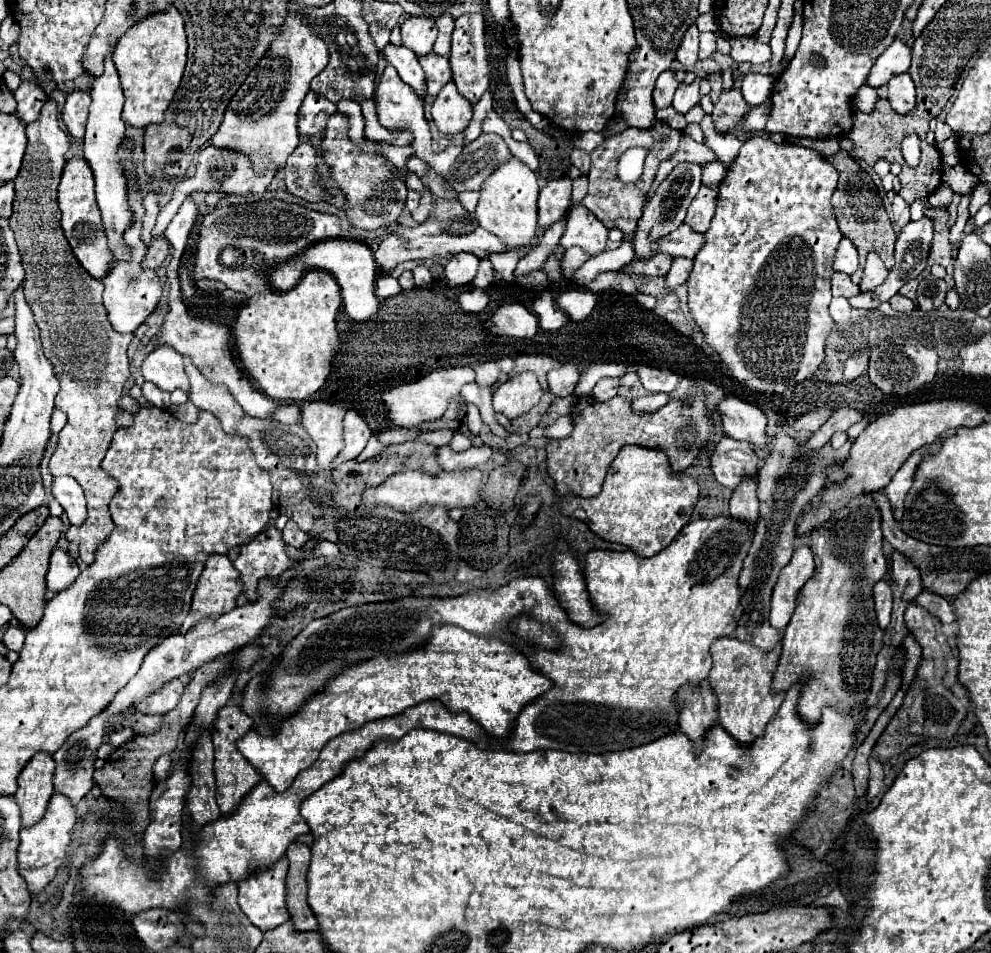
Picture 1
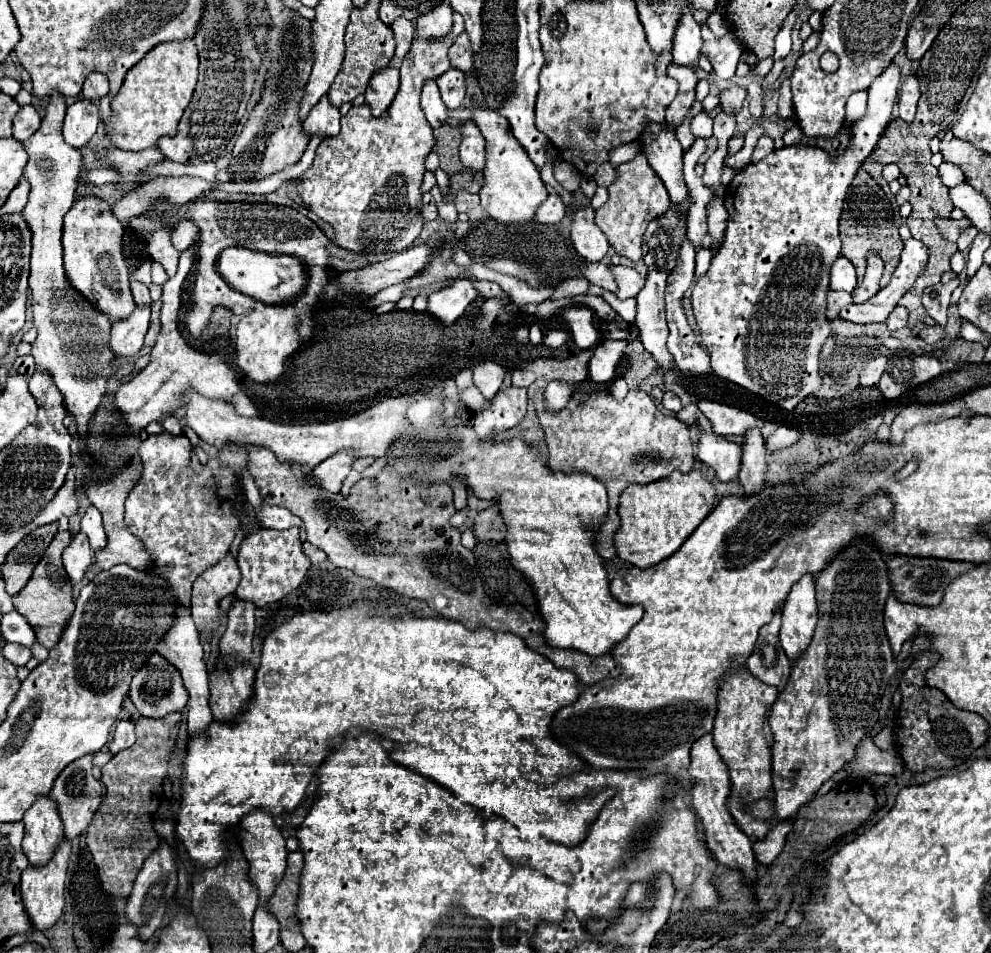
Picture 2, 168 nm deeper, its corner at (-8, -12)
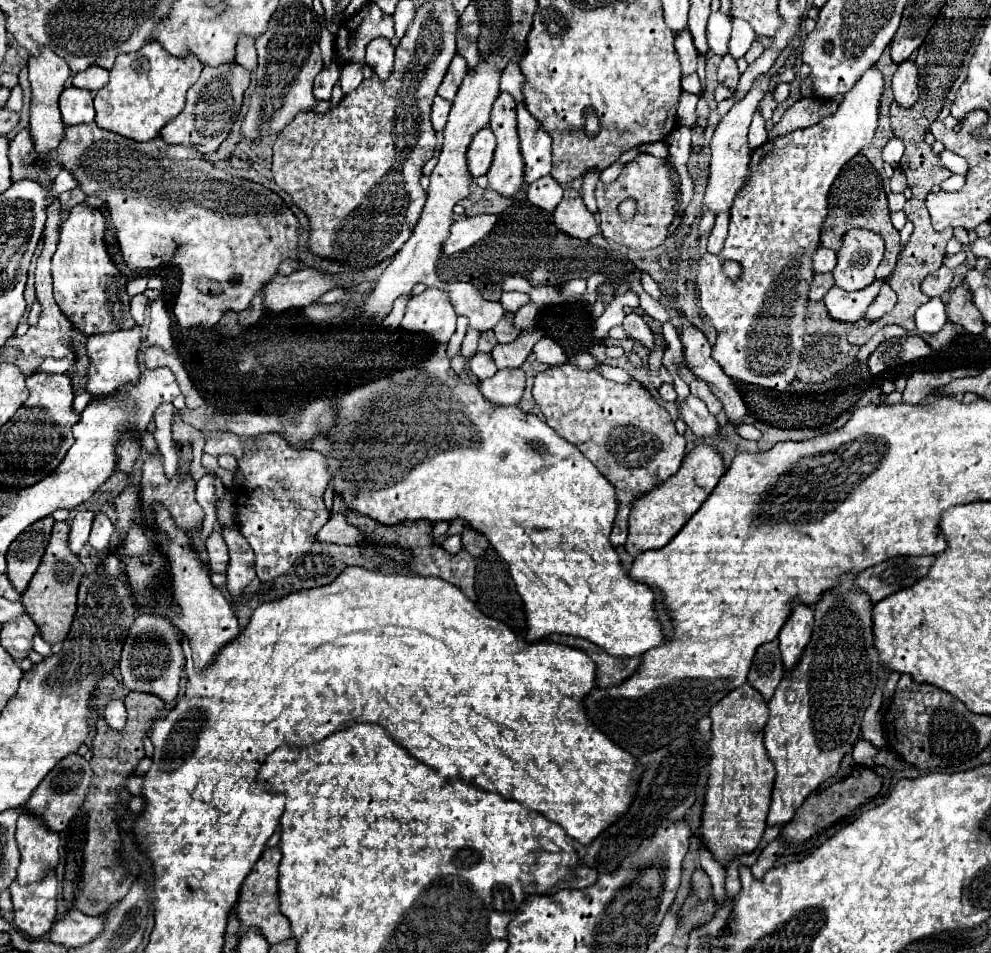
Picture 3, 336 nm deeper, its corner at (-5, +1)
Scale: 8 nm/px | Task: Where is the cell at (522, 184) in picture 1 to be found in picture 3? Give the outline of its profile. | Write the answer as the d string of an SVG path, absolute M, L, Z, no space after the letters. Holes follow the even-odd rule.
M500 92L492 106L490 114L490 128L496 136L496 150L494 150L494 160L492 166L486 172L488 186L490 190L502 194L502 196L514 196L516 192L526 188L524 182L524 156L520 152L520 140L518 140L518 130L516 130L516 102L508 92Z

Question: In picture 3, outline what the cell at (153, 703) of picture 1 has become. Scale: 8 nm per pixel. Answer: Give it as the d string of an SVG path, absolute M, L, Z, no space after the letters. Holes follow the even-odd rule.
M140 614L136 618L136 624L132 626L132 632L128 634L120 658L120 672L124 686L128 690L154 694L164 702L174 702L180 690L182 666L184 666L184 654L180 646L180 634L176 632L176 628L166 620L156 620L156 616Z

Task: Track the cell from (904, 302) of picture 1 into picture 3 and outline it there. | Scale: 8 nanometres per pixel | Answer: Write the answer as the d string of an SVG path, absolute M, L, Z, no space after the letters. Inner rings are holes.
M884 284L884 288L880 290L880 294L876 296L876 300L870 304L868 312L864 314L864 318L866 320L878 320L878 318L882 318L884 314L888 314L896 306L896 300L898 300L896 292L888 284Z

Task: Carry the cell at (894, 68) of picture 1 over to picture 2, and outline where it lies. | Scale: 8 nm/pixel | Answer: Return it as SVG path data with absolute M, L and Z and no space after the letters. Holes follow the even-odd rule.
M889 65L885 69L885 73L881 73L871 85L869 85L869 101L867 101L867 113L855 121L851 125L851 141L847 143L843 155L839 157L831 157L827 151L819 149L819 147L811 147L811 145L793 145L793 147L783 147L783 149L775 149L771 151L765 159L757 161L757 163L751 163L747 165L745 169L741 169L731 185L727 187L725 191L725 209L729 213L729 221L727 221L727 231L725 231L725 239L723 239L723 245L719 249L719 253L711 259L711 267L709 271L697 279L695 287L693 287L693 315L697 319L697 325L699 325L699 333L701 333L701 341L703 345L707 347L709 355L711 355L711 367L715 371L717 377L721 379L727 379L735 385L741 385L745 387L747 391L791 411L795 409L795 405L799 401L803 401L805 397L809 397L811 393L815 393L821 385L821 373L819 373L819 351L821 351L821 345L823 341L831 335L831 327L829 327L829 321L825 317L825 295L829 291L829 271L831 271L831 265L833 261L841 255L841 239L839 239L839 215L843 211L843 199L845 199L845 193L857 173L857 169L863 165L863 161L873 153L873 149L877 147L877 141L881 137L881 133L885 131L885 127L889 125L889 121L893 119L891 117L891 111L893 111L893 105L895 105L895 97L897 97L897 87L901 83L901 75L899 75L899 67L897 65Z

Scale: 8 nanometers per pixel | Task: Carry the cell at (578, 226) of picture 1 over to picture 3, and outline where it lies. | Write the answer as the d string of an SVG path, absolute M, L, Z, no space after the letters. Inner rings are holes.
M574 188L564 190L564 200L554 210L554 222L562 232L580 240L590 240L598 234L598 224L592 212L584 206L580 192Z

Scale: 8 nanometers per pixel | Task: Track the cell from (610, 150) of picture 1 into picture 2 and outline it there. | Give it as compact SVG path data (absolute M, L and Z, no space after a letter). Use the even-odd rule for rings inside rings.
M639 153L633 161L623 163L617 167L619 177L617 181L609 187L609 201L597 209L595 221L597 227L605 233L609 245L615 249L615 253L631 259L631 261L641 261L643 251L641 251L641 237L655 217L661 217L669 209L669 197L663 181L659 181L659 175L649 167L647 157Z

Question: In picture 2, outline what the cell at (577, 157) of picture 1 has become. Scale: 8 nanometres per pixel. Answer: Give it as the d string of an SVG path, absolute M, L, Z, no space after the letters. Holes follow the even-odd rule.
M603 163L603 165L597 169L597 173L595 173L597 185L609 187L615 179L617 179L617 169L615 169L611 163Z

